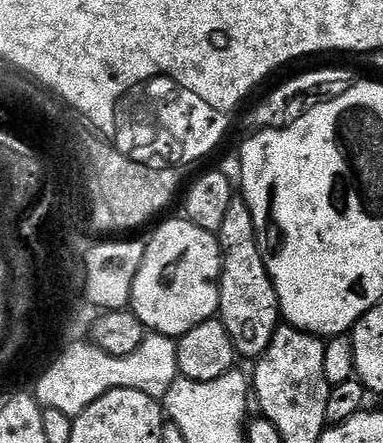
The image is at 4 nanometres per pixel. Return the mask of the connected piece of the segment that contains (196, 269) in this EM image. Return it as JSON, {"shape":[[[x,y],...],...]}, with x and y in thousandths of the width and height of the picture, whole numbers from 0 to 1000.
{"shape":[[[483,488],[467,492],[446,492],[439,501],[426,501],[405,519],[405,530],[394,540],[381,540],[379,578],[368,587],[368,605],[358,614],[358,623],[347,632],[347,650],[342,652],[342,688],[339,698],[368,722],[368,731],[386,747],[426,754],[433,763],[467,765],[475,754],[493,749],[493,740],[514,740],[514,731],[525,731],[535,722],[564,716],[572,707],[572,625],[582,612],[582,562],[572,558],[569,535],[554,521],[535,515],[514,515],[514,506],[504,506]]]}

